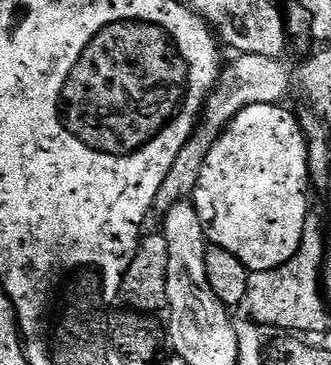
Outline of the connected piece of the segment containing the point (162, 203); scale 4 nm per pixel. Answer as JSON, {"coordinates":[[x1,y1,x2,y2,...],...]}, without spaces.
{"coordinates":[[262,54,237,55,223,65,216,87,209,92,200,118,196,121,196,128,191,138,178,150,178,158,174,158,174,166,166,173,162,186,158,186,156,203,157,213,163,214,178,202,188,200,191,192,201,187,204,176,204,166,209,163,214,146,220,143,228,125,235,120,239,112,249,111,256,104,276,104,288,92,288,68,284,62,272,58,262,58]]}

